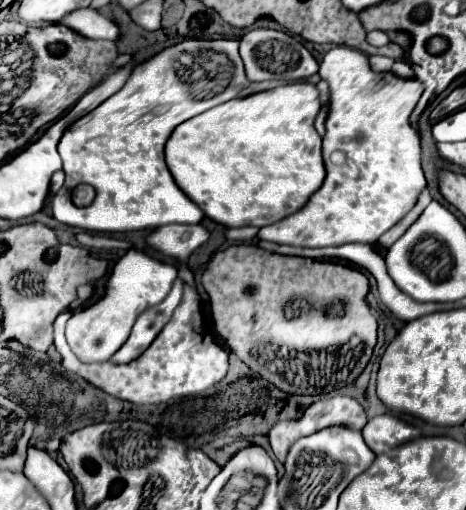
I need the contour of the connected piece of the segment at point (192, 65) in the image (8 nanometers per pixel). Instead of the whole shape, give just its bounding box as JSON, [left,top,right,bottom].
[52,39,291,233]

